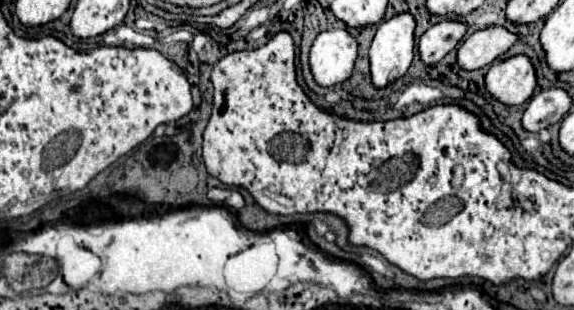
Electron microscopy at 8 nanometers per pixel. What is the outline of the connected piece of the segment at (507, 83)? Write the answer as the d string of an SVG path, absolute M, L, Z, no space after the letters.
M516 54L492 64L486 74L488 92L508 106L520 106L530 100L536 90L536 82L536 68L526 54Z

